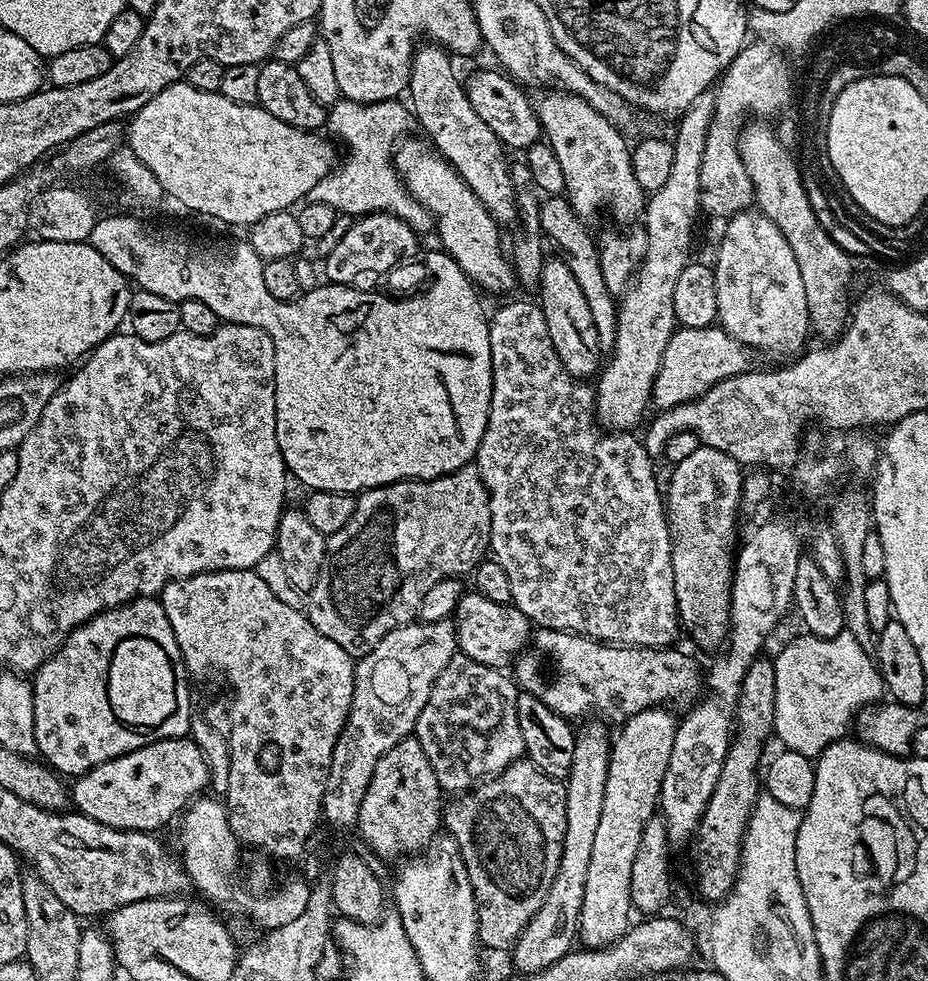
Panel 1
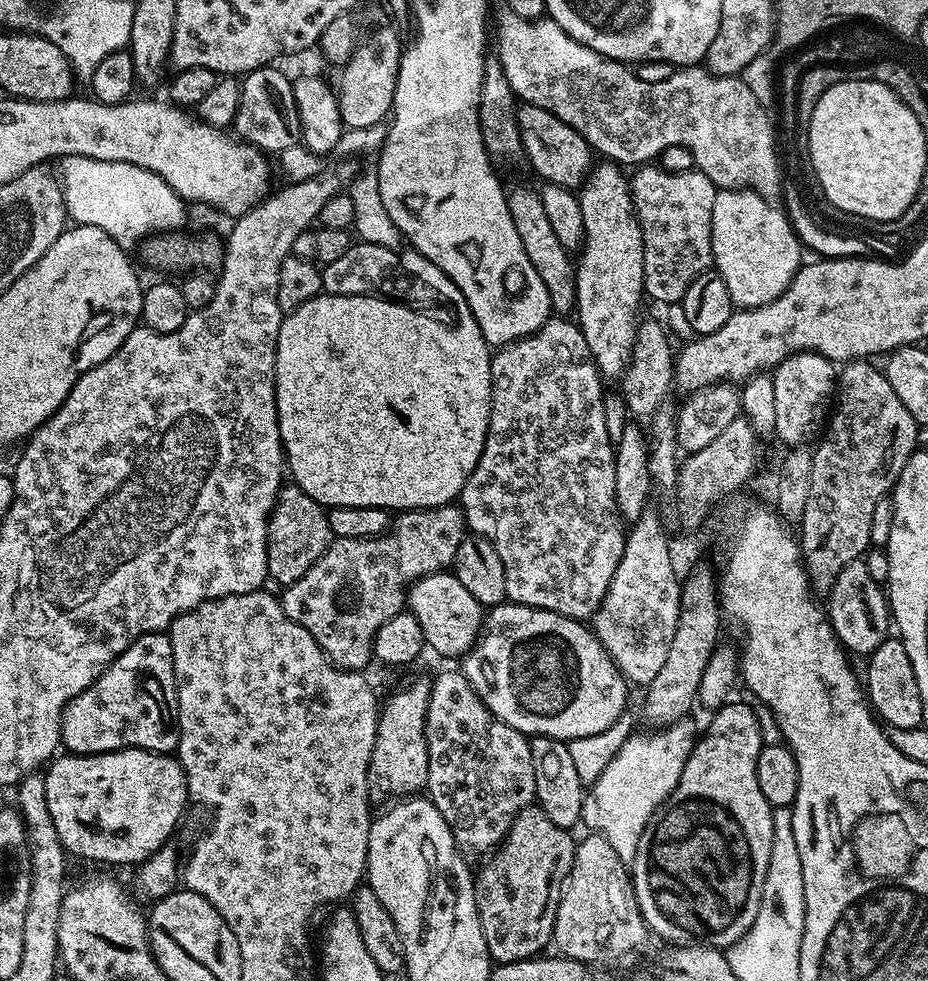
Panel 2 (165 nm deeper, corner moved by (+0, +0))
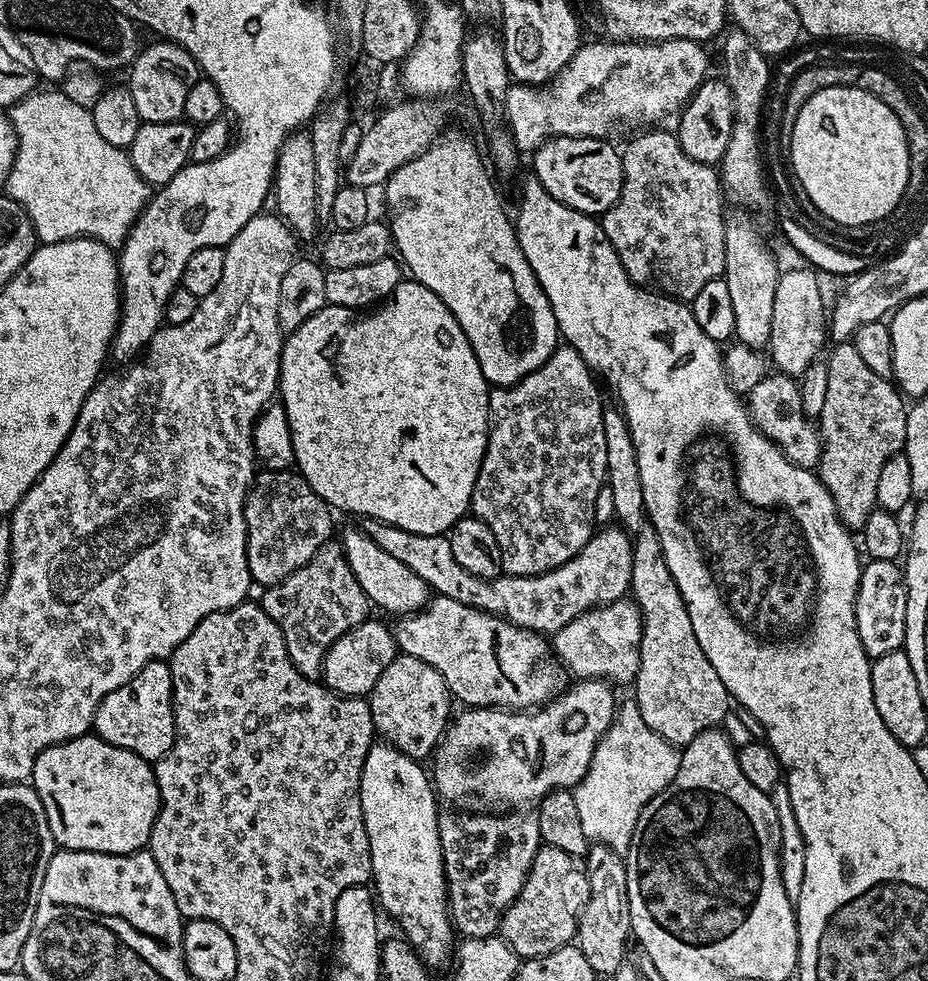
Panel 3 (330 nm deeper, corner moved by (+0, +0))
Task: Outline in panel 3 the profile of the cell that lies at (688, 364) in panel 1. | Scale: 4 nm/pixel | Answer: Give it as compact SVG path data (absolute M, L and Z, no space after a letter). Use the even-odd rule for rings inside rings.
M365 519L362 527L370 539L386 550L386 554L410 566L410 570L414 570L414 574L418 574L435 595L454 598L454 602L462 602L492 616L501 616L519 628L541 634L554 634L562 630L566 622L574 622L574 618L591 608L625 599L632 586L633 537L620 526L601 527L578 555L554 570L537 576L501 574L492 580L478 578L470 574L470 570L462 570L462 566L454 562L447 535L410 534L410 530L390 526L381 520Z

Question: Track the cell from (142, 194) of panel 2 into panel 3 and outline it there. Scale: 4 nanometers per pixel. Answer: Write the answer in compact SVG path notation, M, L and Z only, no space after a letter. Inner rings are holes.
M62 90L31 92L10 109L12 129L16 131L16 157L8 175L6 194L25 210L40 244L53 244L72 240L76 236L89 236L109 246L123 245L133 222L150 199L150 186L134 170L127 151L110 146L94 127L89 109L66 98Z

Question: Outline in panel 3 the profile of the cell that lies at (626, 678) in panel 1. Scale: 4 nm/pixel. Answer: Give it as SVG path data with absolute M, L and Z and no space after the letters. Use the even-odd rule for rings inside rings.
M433 595L419 612L404 614L394 624L396 647L405 656L422 658L446 682L449 693L461 705L474 708L507 708L509 710L535 710L555 700L565 691L566 669L550 655L550 644L541 633L519 628L501 616L492 616L477 608L454 602L454 598Z

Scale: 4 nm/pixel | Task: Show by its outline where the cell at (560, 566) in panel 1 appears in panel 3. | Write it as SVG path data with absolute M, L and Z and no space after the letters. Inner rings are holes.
M557 346L550 358L538 370L526 374L518 383L508 388L493 387L488 393L488 410L490 413L490 427L488 429L488 445L482 458L482 466L478 470L478 478L474 482L472 491L471 515L477 520L486 522L490 530L494 530L494 538L498 538L498 546L502 548L502 566L504 572L510 576L537 576L543 572L554 570L562 566L560 560L540 560L540 552L568 552L574 558L586 546L586 542L594 535L595 499L599 490L606 483L606 434L604 433L604 413L606 405L600 401L600 392L596 389L597 377L582 354L569 346Z

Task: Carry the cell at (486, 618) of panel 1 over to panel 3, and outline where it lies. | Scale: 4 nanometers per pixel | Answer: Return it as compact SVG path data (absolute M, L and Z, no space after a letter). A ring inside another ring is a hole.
M363 527L346 529L342 547L350 570L354 570L354 578L358 586L362 586L362 590L375 607L377 604L378 607L385 608L388 612L411 614L419 612L428 603L430 599L428 584L422 582L422 578L418 578L418 574L414 574L410 566L398 562L398 558L392 557L391 554L386 554L386 550L378 546L378 542L374 542L365 534Z

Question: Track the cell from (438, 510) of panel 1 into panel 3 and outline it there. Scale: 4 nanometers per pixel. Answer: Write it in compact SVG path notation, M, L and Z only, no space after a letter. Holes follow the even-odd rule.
M335 542L322 545L298 571L272 587L265 587L262 594L264 594L262 607L266 610L266 614L270 614L270 618L274 618L278 630L282 630L282 638L286 642L286 654L290 654L290 662L294 662L294 670L298 670L302 678L315 681L323 677L324 659L330 646L334 646L334 642L338 642L338 638L342 638L346 630L358 626L370 616L368 595L362 590L362 586L358 586L354 578L354 570L350 570L344 557L343 547Z

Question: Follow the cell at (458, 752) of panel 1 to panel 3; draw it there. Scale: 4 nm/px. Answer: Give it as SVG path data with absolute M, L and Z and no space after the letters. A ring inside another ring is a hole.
M512 810L509 816L461 812L464 812L461 816L445 815L443 827L452 832L459 828L476 828L476 840L441 839L444 877L448 883L448 910L452 927L461 937L484 939L497 935L500 919L514 898L518 898L530 866L542 847L538 818L532 810Z

